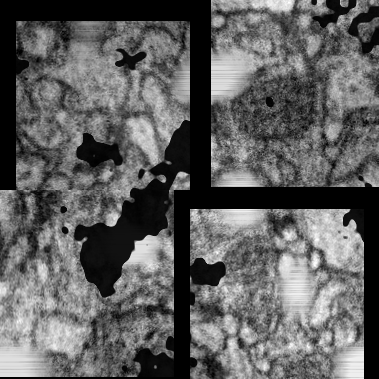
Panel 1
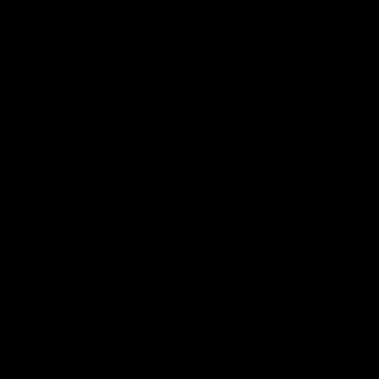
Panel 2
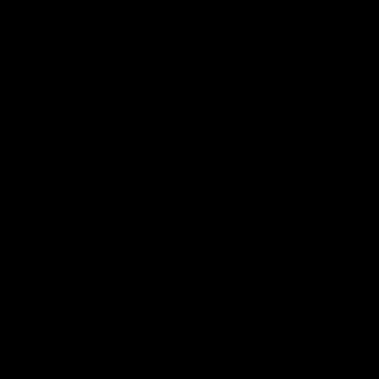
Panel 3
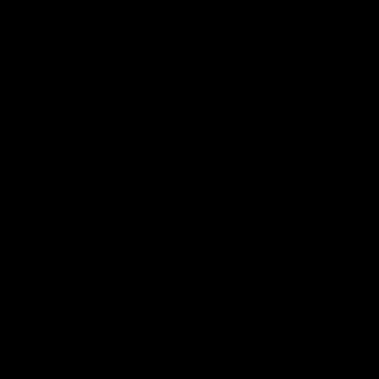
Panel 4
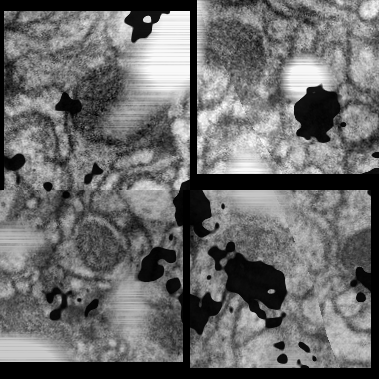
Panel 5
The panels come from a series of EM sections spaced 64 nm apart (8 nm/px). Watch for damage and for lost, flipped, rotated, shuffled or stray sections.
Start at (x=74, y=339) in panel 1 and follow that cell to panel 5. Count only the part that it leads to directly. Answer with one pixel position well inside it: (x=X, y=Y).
(x=249, y=320)

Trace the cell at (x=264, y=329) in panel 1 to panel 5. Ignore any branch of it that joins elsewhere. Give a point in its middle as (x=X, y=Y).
(x=96, y=249)

